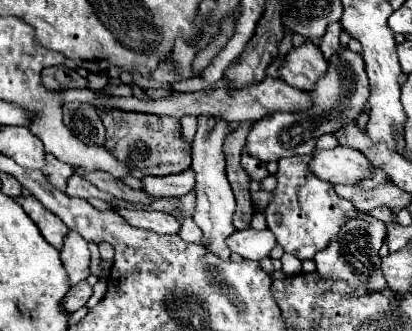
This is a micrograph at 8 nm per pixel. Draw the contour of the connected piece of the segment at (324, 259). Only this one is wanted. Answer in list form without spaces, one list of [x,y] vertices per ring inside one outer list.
[[[363,215],[363,217],[347,221],[341,227],[339,235],[331,241],[331,245],[315,255],[313,261],[317,263],[317,273],[321,277],[345,279],[347,283],[357,287],[359,295],[363,295],[367,291],[379,291],[379,289],[383,291],[387,285],[385,285],[385,277],[381,273],[379,249],[383,247],[385,235],[387,235],[385,223],[383,221],[375,221],[371,215]]]

